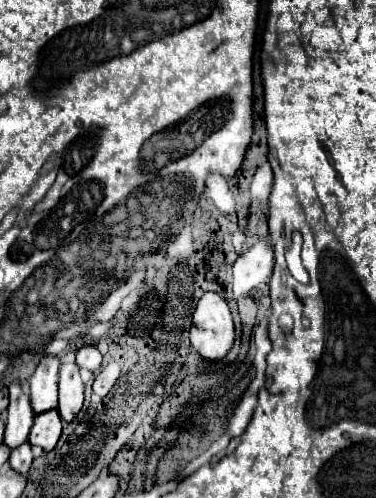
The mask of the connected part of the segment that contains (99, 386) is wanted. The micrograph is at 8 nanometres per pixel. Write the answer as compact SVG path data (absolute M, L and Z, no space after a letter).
M109 362L109 364L99 372L99 376L95 378L95 382L93 382L93 392L99 394L99 396L107 396L109 390L113 388L113 384L117 382L117 378L119 378L119 366L117 366L115 362Z

